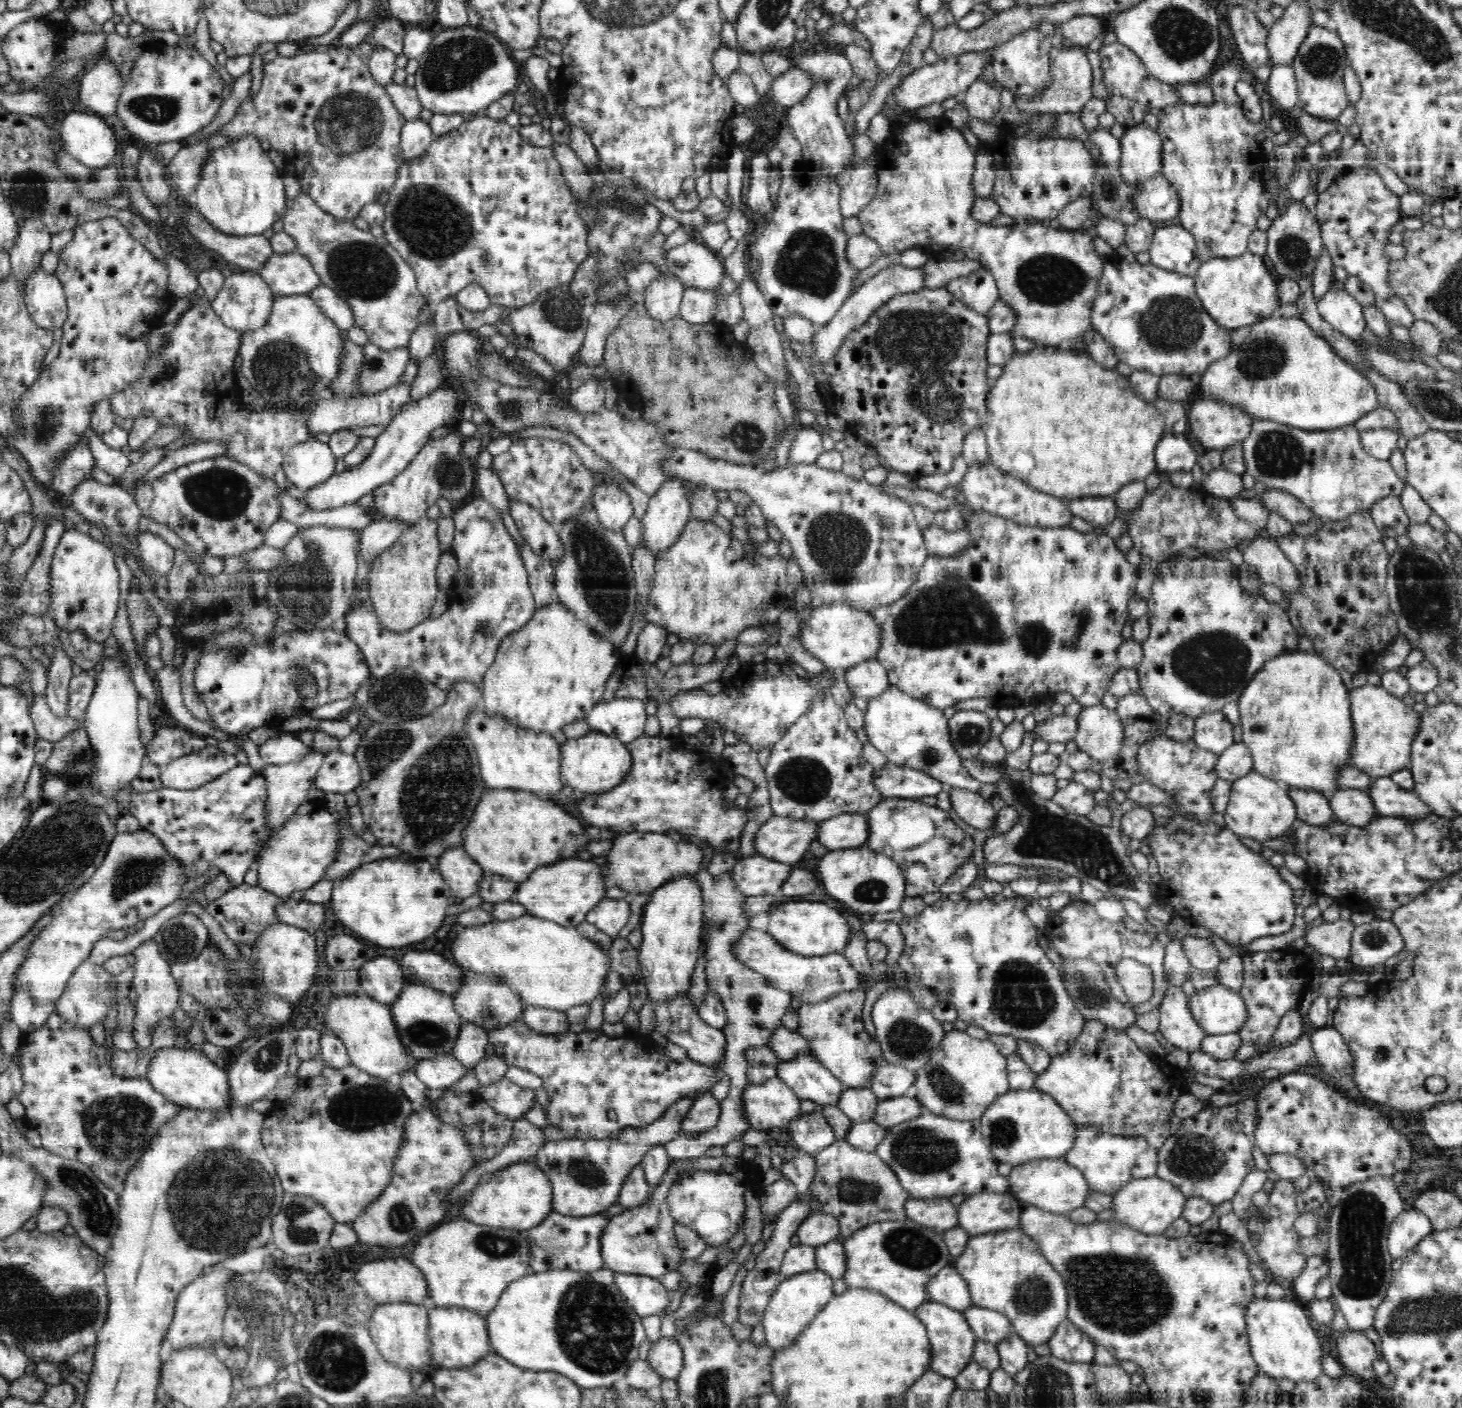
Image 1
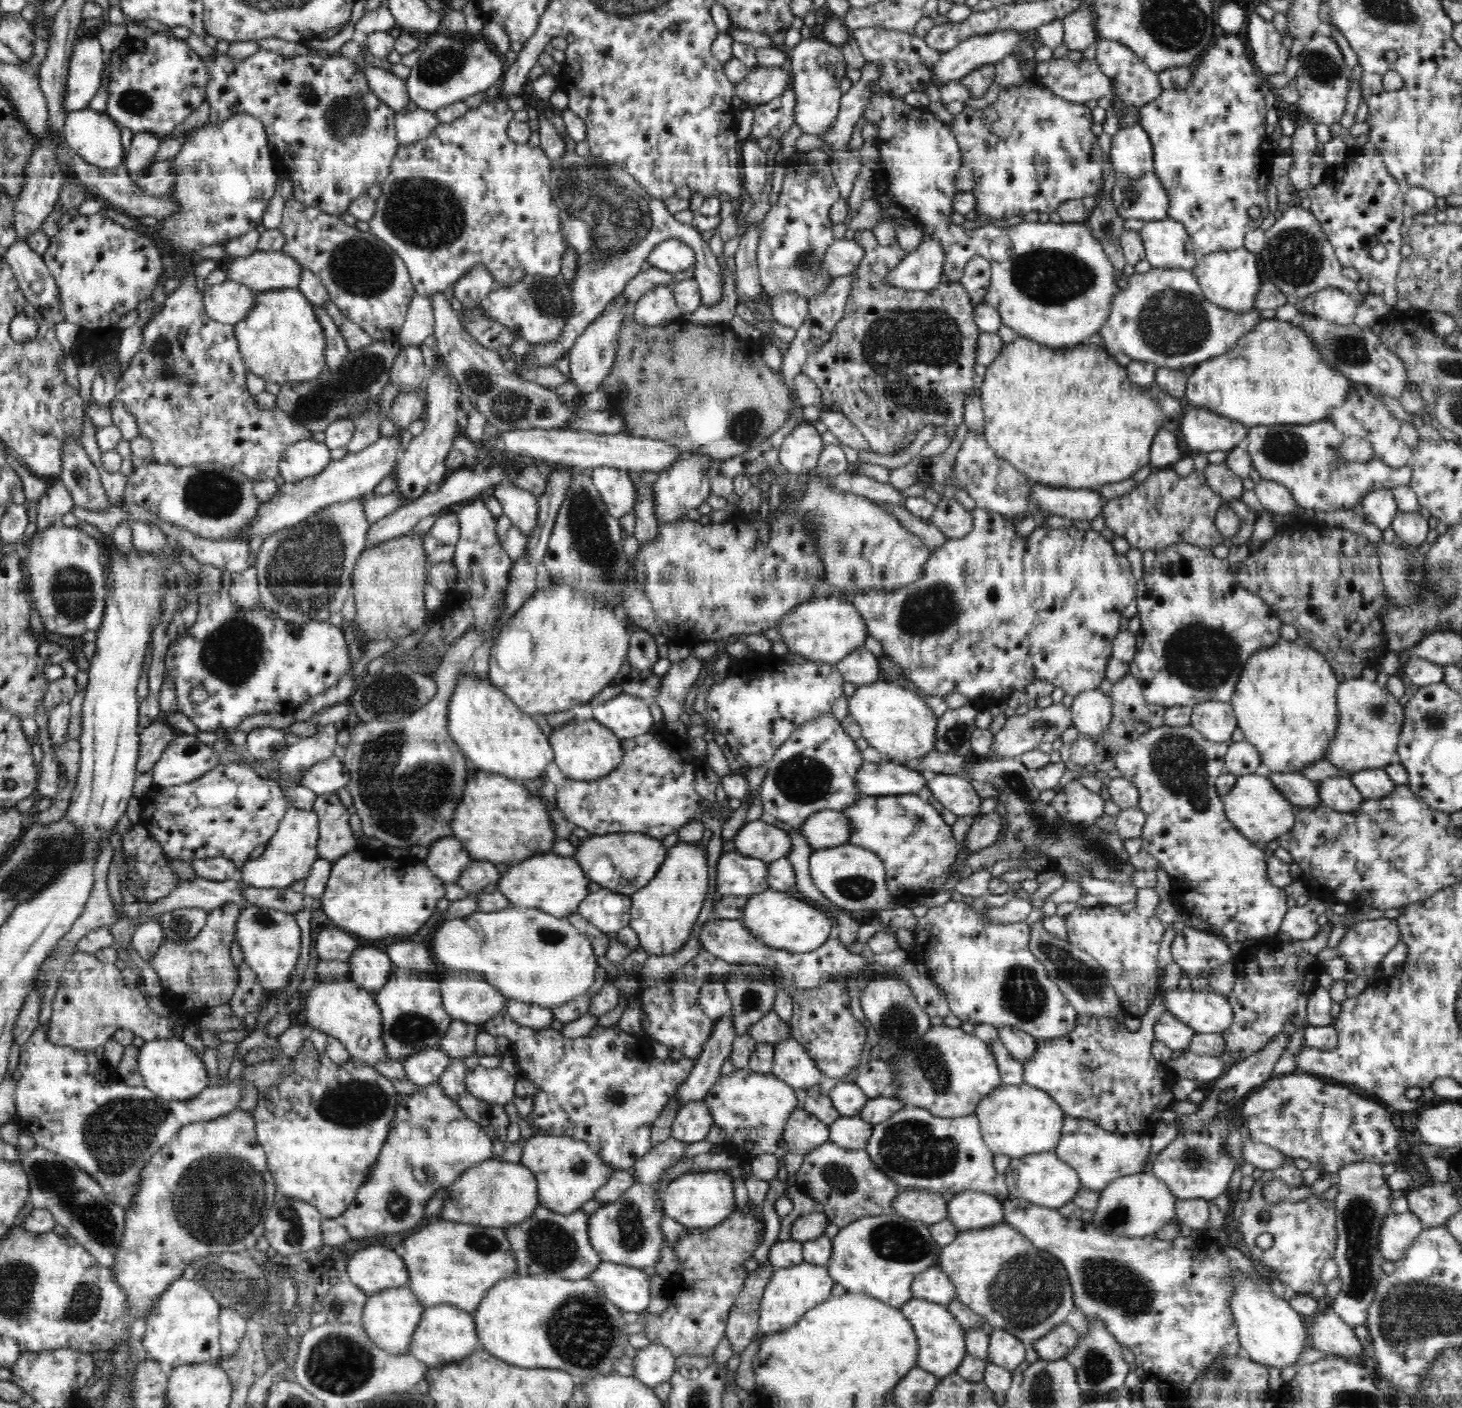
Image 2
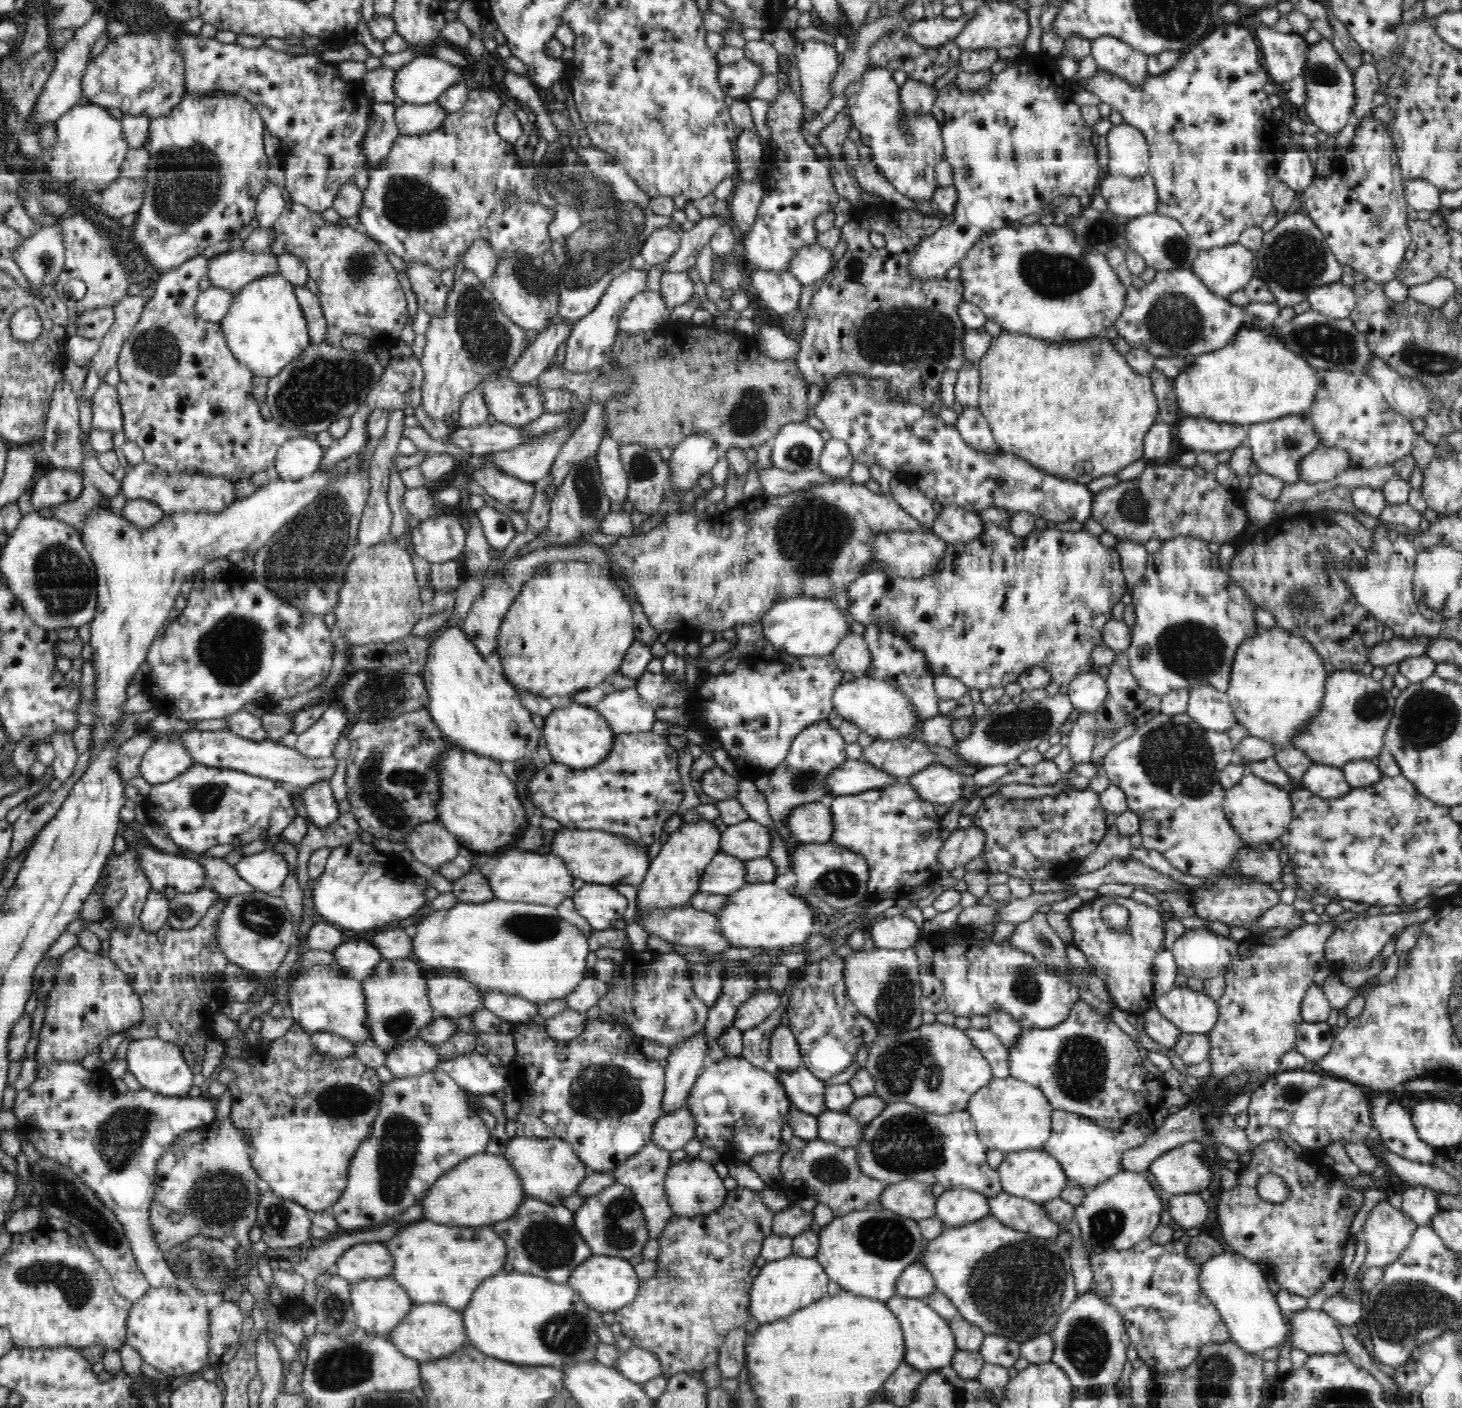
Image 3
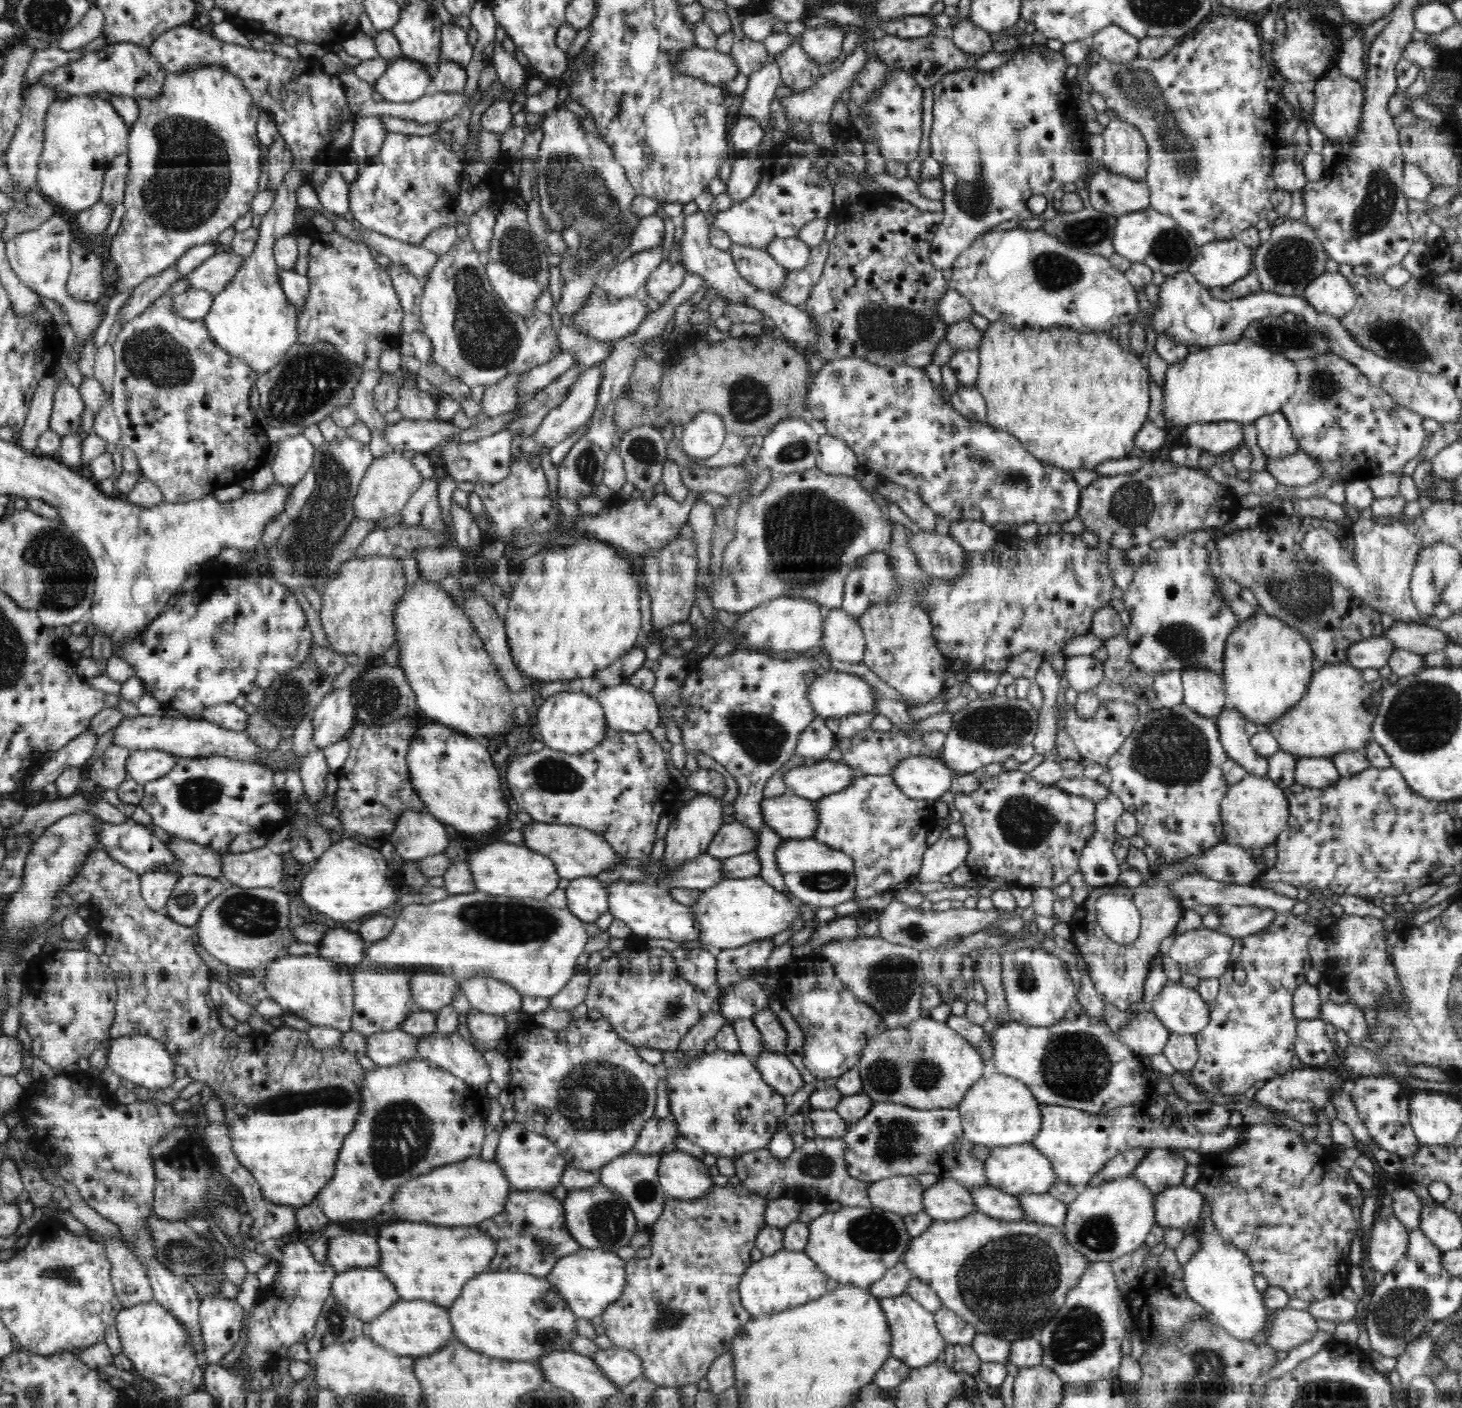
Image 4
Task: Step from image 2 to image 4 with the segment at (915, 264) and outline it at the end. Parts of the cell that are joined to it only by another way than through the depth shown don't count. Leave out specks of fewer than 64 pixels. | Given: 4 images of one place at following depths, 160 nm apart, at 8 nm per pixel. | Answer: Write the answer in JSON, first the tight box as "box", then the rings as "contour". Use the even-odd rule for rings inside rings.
{"box":[930,45,1090,269],"contour":[[[1032,45],[1024,47],[1023,50],[1018,50],[1008,62],[994,70],[984,72],[976,67],[971,69],[960,69],[956,72],[946,74],[938,84],[933,86],[933,125],[930,134],[931,155],[934,157],[940,167],[942,167],[942,176],[940,180],[944,186],[944,205],[943,219],[940,227],[934,234],[933,242],[931,243],[930,261],[932,265],[938,269],[952,268],[955,258],[974,240],[980,239],[984,234],[995,230],[996,226],[1006,220],[1022,220],[1025,218],[1042,218],[1042,220],[1050,220],[1056,216],[1056,210],[1053,208],[1055,198],[1060,195],[1061,188],[1064,184],[1074,183],[1084,175],[1085,183],[1089,172],[1086,156],[1088,156],[1088,139],[1090,134],[1084,129],[1084,123],[1080,115],[1076,111],[1077,98],[1070,92],[1071,82],[1066,80],[1066,69],[1068,64],[1064,60],[1061,51],[1052,51],[1045,45]],[[1042,195],[1048,200],[1048,206],[1042,214],[1034,214],[1030,212],[1027,202],[1032,196]]]}

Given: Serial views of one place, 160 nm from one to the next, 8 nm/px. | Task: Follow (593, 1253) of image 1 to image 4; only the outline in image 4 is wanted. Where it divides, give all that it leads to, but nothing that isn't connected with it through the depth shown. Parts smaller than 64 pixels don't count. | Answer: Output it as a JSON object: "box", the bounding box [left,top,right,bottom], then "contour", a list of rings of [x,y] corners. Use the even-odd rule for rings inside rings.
{"box":[476,1190,582,1278],"contour":[[[539,1190],[510,1191],[504,1208],[476,1226],[496,1243],[496,1256],[490,1262],[489,1271],[519,1271],[545,1278],[558,1260],[576,1254],[582,1248],[567,1231],[562,1202],[551,1193]]]}

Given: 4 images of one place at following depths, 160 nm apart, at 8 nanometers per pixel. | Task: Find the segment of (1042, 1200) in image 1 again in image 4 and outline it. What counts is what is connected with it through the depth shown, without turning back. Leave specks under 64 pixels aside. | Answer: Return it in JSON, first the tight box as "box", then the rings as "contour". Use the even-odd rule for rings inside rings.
{"box":[984,1143,1058,1197],"contour":[[[1031,1143],[990,1149],[988,1158],[984,1160],[984,1171],[989,1186],[1016,1197],[1024,1194],[1046,1194],[1048,1188],[1058,1181],[1052,1163]]]}

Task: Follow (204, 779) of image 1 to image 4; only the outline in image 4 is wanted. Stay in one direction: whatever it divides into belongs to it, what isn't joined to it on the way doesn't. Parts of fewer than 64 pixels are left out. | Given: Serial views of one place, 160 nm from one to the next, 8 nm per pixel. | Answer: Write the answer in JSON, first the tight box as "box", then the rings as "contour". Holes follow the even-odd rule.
{"box":[126,749,177,785],"contour":[[[158,749],[132,751],[126,761],[128,776],[140,785],[166,776],[176,764],[177,757]]]}

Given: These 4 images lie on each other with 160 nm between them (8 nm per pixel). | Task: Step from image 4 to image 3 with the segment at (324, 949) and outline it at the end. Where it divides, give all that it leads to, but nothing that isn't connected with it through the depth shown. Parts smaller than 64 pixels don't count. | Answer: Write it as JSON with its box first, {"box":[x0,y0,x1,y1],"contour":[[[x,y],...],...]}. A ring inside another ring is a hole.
{"box":[331,938,383,982],"contour":[[[348,938],[331,952],[334,964],[344,974],[362,982],[373,975],[376,964],[383,959],[381,952],[372,944],[364,940],[348,940]]]}

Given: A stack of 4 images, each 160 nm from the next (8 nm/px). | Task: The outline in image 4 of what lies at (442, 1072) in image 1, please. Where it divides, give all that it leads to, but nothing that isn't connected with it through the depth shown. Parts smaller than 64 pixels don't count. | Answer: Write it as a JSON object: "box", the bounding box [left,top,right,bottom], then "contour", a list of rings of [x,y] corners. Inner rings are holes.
{"box":[365,1028,416,1066],"contour":[[[398,1028],[367,1036],[365,1054],[377,1065],[392,1066],[416,1059],[416,1045],[416,1036]]]}

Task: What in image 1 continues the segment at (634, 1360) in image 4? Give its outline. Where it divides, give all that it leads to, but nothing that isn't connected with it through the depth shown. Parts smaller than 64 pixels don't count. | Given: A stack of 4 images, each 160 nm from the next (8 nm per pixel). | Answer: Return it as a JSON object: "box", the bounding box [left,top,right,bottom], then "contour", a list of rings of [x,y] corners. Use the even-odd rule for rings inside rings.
{"box":[646,1337,683,1380],"contour":[[[660,1337],[651,1344],[646,1361],[663,1380],[675,1379],[683,1367],[682,1347],[676,1337]]]}

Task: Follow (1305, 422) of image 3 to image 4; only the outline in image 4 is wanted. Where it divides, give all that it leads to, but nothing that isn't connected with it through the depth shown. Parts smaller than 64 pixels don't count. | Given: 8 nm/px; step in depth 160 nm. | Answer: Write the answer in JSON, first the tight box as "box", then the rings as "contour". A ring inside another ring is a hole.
{"box":[1255,411,1299,459],"contour":[[[1281,411],[1271,412],[1255,420],[1258,446],[1267,459],[1290,456],[1299,450],[1287,418]]]}

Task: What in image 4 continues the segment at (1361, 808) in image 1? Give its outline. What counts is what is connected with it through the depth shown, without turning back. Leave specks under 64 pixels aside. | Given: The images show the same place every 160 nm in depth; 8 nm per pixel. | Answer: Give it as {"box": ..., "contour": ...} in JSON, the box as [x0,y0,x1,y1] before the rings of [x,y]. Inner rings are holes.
{"box":[1294,757,1341,788],"contour":[[[1297,757],[1294,779],[1297,784],[1310,788],[1330,788],[1341,775],[1328,757]]]}

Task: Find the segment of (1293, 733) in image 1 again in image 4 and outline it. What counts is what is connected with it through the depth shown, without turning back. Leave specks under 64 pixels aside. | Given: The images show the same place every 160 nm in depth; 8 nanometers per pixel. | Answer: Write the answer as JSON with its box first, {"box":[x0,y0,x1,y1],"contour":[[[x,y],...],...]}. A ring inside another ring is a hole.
{"box":[1221,611,1314,729],"contour":[[[1262,611],[1238,623],[1232,632],[1228,633],[1226,648],[1224,648],[1224,672],[1221,678],[1226,690],[1226,708],[1236,709],[1244,719],[1261,729],[1266,724],[1276,722],[1284,712],[1300,702],[1306,694],[1308,684],[1314,674],[1314,652],[1305,638],[1291,625],[1287,625],[1278,617],[1264,615]]]}

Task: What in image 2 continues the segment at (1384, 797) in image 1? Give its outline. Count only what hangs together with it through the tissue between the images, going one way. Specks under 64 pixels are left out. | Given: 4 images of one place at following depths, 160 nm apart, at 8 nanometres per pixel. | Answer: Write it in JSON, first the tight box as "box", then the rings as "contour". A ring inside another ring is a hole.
{"box":[1349,768,1398,799],"contour":[[[1367,768],[1352,773],[1349,780],[1365,799],[1379,799],[1388,796],[1390,792],[1396,792],[1398,788],[1383,768]]]}

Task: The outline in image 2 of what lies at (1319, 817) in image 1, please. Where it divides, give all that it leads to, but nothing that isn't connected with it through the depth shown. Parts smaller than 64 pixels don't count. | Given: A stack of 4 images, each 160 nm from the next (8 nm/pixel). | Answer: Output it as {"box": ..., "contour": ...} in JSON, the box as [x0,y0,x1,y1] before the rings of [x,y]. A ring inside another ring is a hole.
{"box":[1265,772,1320,808],"contour":[[[1265,772],[1274,787],[1293,805],[1314,808],[1318,803],[1320,793],[1318,784],[1301,773],[1296,772]]]}

